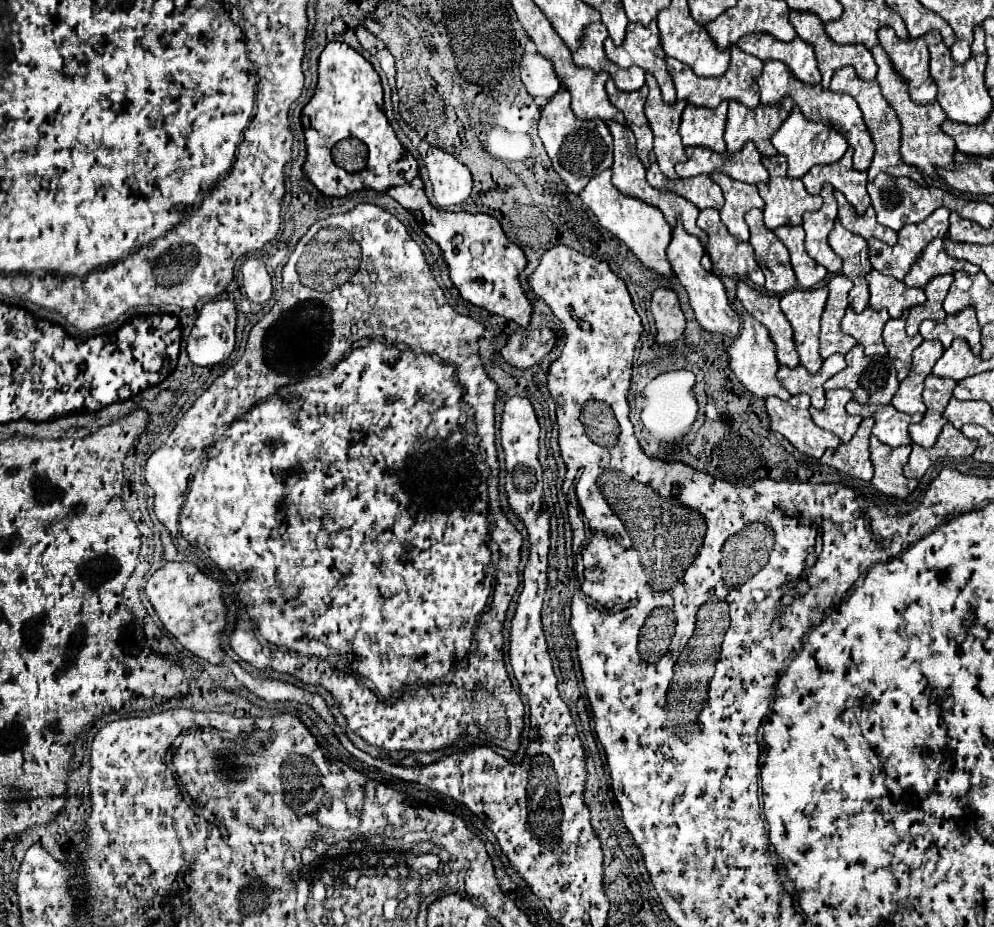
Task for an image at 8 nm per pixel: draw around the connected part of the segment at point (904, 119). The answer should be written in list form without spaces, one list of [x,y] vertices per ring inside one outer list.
[[[873,47],[871,49],[873,53],[873,59],[875,63],[879,65],[879,71],[877,71],[877,83],[881,87],[881,93],[883,93],[883,99],[889,103],[889,107],[895,111],[899,123],[901,123],[901,147],[899,147],[899,153],[901,153],[901,159],[913,167],[917,167],[921,173],[929,175],[931,179],[943,183],[943,179],[939,177],[937,169],[953,169],[955,163],[953,163],[953,155],[955,155],[955,139],[949,137],[941,125],[945,123],[947,115],[941,111],[939,103],[931,103],[929,107],[915,107],[915,103],[909,99],[909,93],[907,93],[907,87],[905,87],[905,81],[897,79],[897,73],[893,71],[893,65],[889,63],[885,51],[881,51],[881,47]]]

